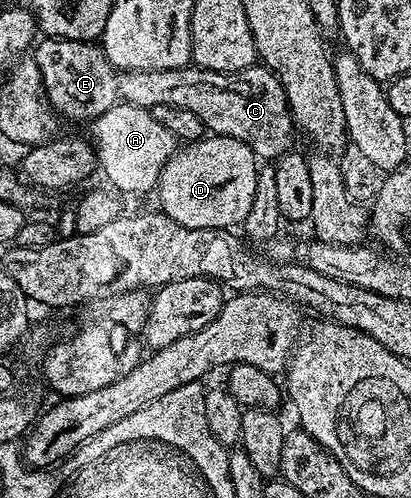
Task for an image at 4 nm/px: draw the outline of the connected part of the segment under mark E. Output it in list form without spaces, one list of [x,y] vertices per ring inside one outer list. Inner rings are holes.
[[[44,37],[42,41],[34,47],[33,57],[41,72],[47,103],[52,110],[71,110],[73,121],[87,124],[115,105],[119,98],[119,89],[115,83],[117,71],[103,55],[102,45],[64,38]]]

